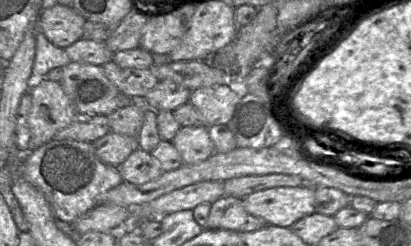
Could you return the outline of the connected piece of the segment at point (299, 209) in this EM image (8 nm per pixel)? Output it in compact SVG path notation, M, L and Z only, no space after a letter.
M281 186L256 191L243 199L246 211L266 220L268 225L291 228L305 216L315 213L315 188L311 186Z

